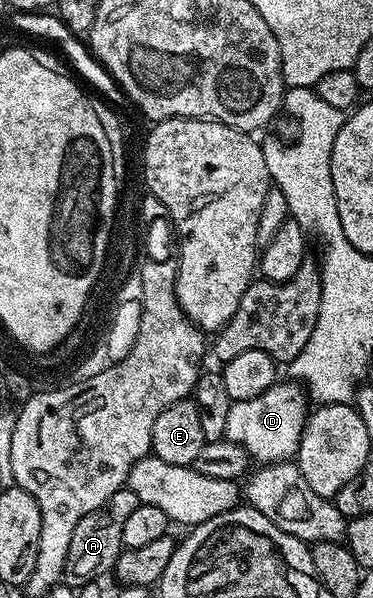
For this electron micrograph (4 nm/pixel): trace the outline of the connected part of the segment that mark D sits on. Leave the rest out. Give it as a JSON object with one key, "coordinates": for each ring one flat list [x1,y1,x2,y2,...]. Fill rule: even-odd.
{"coordinates":[[285,379,255,399,234,401,227,411,224,440,239,443,257,463,276,463,296,458,307,420,307,393,300,384],[282,384,282,385,281,385]]}

